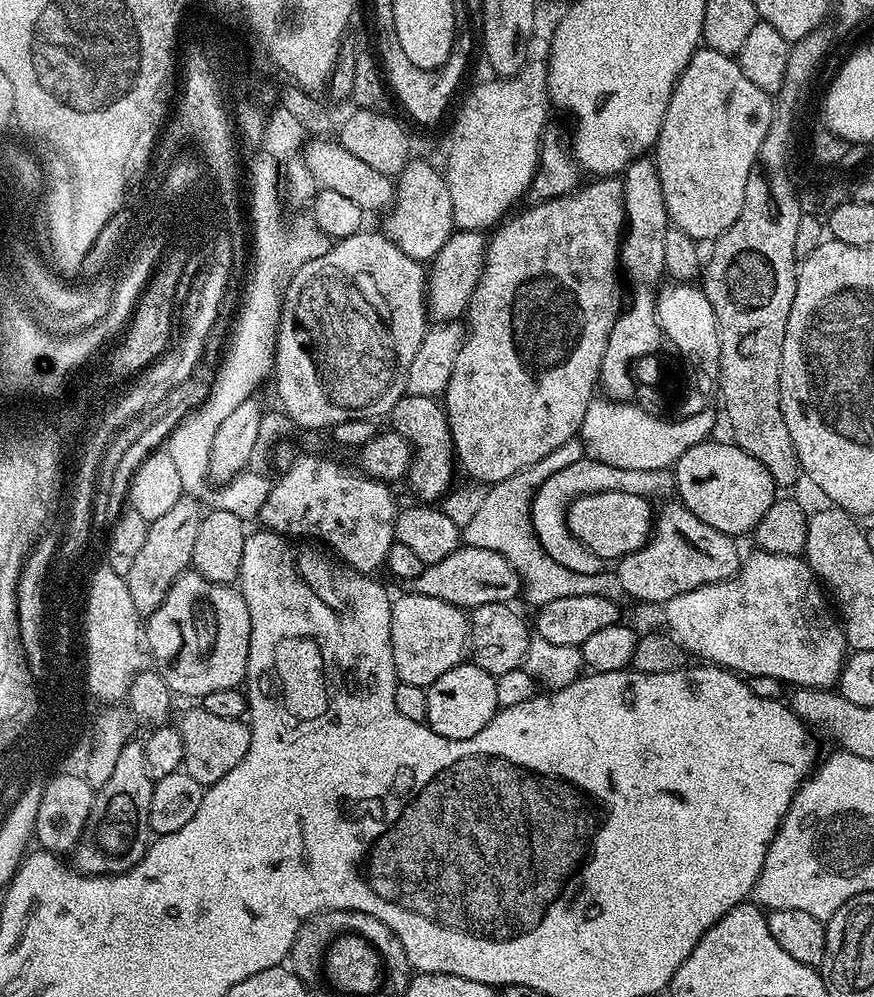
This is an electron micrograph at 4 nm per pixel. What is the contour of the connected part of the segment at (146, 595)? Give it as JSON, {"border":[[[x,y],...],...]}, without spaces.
{"border":[[[191,495],[180,496],[178,502],[174,502],[174,506],[166,510],[166,514],[162,514],[162,518],[149,523],[146,542],[134,558],[134,563],[130,565],[126,579],[131,601],[141,617],[147,618],[154,610],[158,610],[174,582],[189,571],[194,554],[194,541],[198,538],[198,526],[202,526],[206,515],[205,509],[200,509],[199,502]]]}

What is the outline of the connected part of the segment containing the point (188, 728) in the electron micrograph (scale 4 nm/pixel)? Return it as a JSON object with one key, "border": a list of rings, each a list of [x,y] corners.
{"border":[[[196,706],[178,721],[178,727],[183,738],[183,769],[204,787],[221,781],[249,750],[251,727],[243,719],[215,717]]]}

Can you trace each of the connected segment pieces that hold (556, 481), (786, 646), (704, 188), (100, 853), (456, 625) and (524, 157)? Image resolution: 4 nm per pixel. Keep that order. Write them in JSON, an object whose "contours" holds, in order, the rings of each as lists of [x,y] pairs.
{"contours":[[[[587,458],[563,467],[558,474],[553,474],[536,488],[533,494],[531,516],[533,530],[538,540],[550,557],[559,565],[566,566],[579,574],[598,574],[605,571],[605,561],[596,557],[589,548],[582,546],[578,538],[568,528],[568,508],[579,496],[594,494],[595,492],[609,492],[618,490],[626,494],[638,494],[655,498],[671,493],[674,488],[674,476],[668,470],[621,470],[618,466],[606,466],[606,462],[589,460]]],[[[759,550],[753,553],[749,560],[747,557],[741,563],[740,571],[732,579],[707,584],[698,590],[678,594],[678,598],[670,598],[662,608],[664,620],[668,623],[667,631],[680,641],[685,652],[700,659],[697,661],[726,668],[741,677],[769,675],[785,686],[831,689],[839,681],[840,671],[844,668],[846,643],[843,627],[834,612],[832,617],[828,609],[829,597],[820,580],[800,556]]],[[[707,46],[697,48],[695,54],[690,58],[686,70],[681,74],[680,81],[676,83],[676,88],[672,91],[672,97],[660,127],[660,136],[656,139],[654,145],[654,159],[658,170],[658,178],[660,179],[662,198],[666,202],[669,221],[686,234],[690,234],[690,238],[694,238],[697,242],[711,242],[715,240],[738,218],[738,214],[742,210],[742,202],[746,198],[746,178],[750,178],[752,169],[756,167],[756,162],[760,155],[760,147],[766,138],[766,130],[770,130],[770,122],[774,118],[772,100],[773,97],[769,93],[758,90],[758,86],[754,86],[754,82],[750,82],[750,78],[746,78],[746,74],[742,74],[739,63],[732,56],[722,54],[718,50]]],[[[133,738],[122,747],[122,752],[115,763],[111,777],[106,784],[92,797],[92,809],[88,815],[86,826],[82,830],[80,840],[70,853],[71,863],[77,872],[85,876],[115,876],[118,872],[130,870],[143,858],[150,843],[148,815],[150,814],[150,798],[152,797],[153,777],[148,774],[146,766],[146,750],[139,739]]],[[[411,590],[405,591],[405,596],[396,596],[392,602],[392,617],[390,618],[390,642],[394,654],[394,670],[396,679],[401,684],[418,686],[427,689],[446,670],[458,666],[464,659],[464,647],[470,644],[470,616],[465,609],[454,606],[450,602],[442,602],[442,598],[426,598],[426,594],[418,594]]],[[[529,59],[513,76],[491,79],[478,85],[465,98],[464,105],[457,110],[456,121],[452,124],[452,141],[448,140],[446,144],[446,179],[450,190],[450,206],[456,228],[461,232],[491,229],[517,207],[515,204],[526,196],[536,177],[536,167],[540,164],[540,142],[550,124],[548,65],[543,59]]]]}

